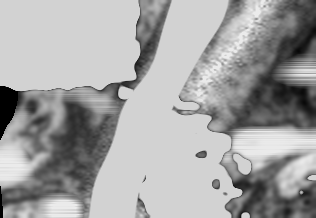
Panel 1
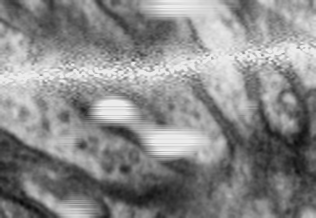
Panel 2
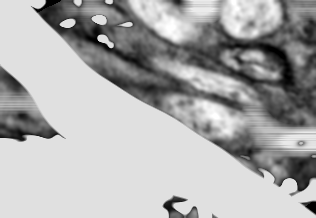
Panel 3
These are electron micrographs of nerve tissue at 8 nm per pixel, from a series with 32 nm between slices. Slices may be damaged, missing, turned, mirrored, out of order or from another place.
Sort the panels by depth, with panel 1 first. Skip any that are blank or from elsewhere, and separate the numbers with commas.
1, 2, 3

